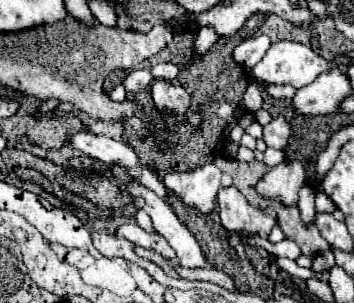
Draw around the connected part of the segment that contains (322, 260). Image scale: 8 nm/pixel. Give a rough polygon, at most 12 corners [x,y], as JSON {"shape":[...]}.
{"shape":[[329,250],[315,256],[311,267],[317,272],[330,270],[335,264]]}

